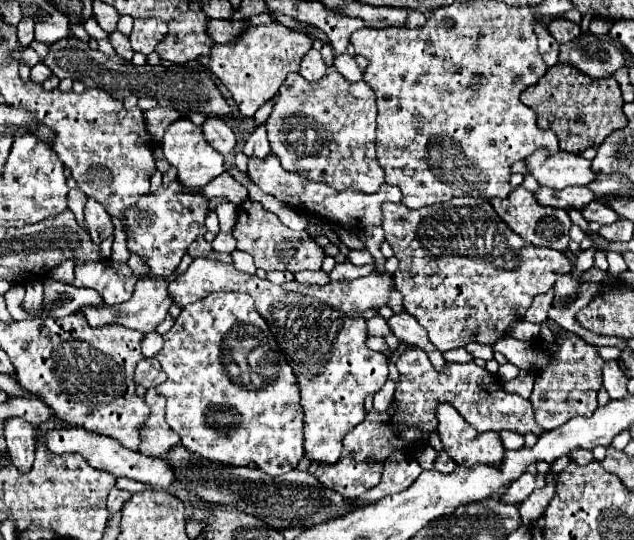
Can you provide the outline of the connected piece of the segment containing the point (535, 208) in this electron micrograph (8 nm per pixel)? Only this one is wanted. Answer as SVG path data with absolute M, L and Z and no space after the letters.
M522 186L514 188L510 192L508 198L500 200L500 198L492 198L490 204L494 206L494 210L498 212L498 216L518 234L522 236L522 240L530 246L544 246L544 248L552 248L552 250L566 250L570 236L568 230L572 226L568 212L562 208L552 208L552 206L542 206L536 202L534 194L524 190Z

